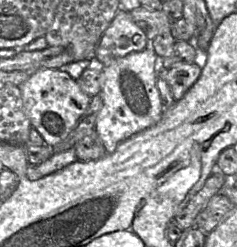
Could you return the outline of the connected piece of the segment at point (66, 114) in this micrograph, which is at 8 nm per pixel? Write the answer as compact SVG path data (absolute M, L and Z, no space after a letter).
M60 68L39 70L21 83L19 88L26 116L50 146L59 145L69 135L87 110L91 99L80 88L77 80Z

